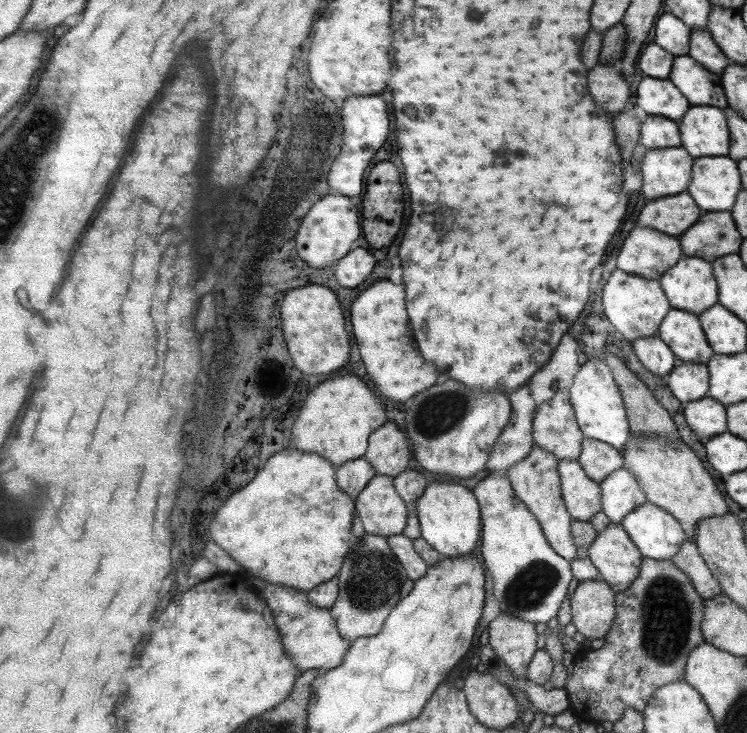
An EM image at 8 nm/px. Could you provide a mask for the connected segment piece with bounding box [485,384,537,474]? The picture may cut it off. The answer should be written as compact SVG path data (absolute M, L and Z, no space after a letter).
M528 384L510 392L513 416L492 450L486 470L492 473L506 472L510 466L524 459L534 448L533 418L537 409Z

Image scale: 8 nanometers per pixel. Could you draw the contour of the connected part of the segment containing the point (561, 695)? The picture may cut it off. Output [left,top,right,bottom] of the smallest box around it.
[512,678,570,716]

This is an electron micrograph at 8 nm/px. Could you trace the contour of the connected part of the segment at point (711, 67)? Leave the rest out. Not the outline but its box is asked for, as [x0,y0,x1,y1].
[689,30,731,75]

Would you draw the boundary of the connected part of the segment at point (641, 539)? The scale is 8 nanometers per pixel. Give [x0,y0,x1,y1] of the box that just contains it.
[621,501,687,561]

